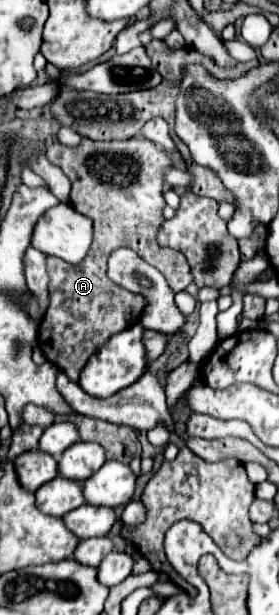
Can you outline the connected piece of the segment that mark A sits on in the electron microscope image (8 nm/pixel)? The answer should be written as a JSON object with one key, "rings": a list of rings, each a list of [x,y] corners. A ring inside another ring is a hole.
{"rings":[[[83,137],[77,147],[53,143],[45,155],[71,179],[73,189],[69,201],[73,209],[91,217],[95,227],[91,251],[81,265],[69,265],[57,257],[49,257],[47,271],[51,277],[51,305],[39,325],[37,337],[45,357],[63,369],[69,379],[77,381],[89,357],[95,355],[109,337],[137,325],[141,311],[145,309],[143,295],[125,291],[107,277],[105,267],[113,249],[133,247],[137,255],[165,275],[175,293],[183,291],[193,281],[193,275],[181,251],[173,251],[171,247],[161,247],[157,243],[157,231],[165,223],[165,171],[173,169],[173,161],[165,151],[141,137],[133,137],[129,141],[93,141]]]}

